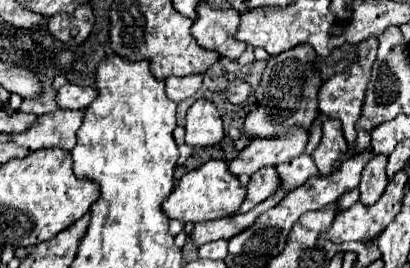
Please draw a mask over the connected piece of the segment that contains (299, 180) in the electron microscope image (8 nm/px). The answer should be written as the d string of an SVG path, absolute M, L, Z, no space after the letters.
M308 154L296 156L294 160L288 160L286 164L278 164L276 168L278 168L278 174L282 178L280 188L284 188L284 190L294 190L294 188L302 186L308 178L318 174L316 164Z

